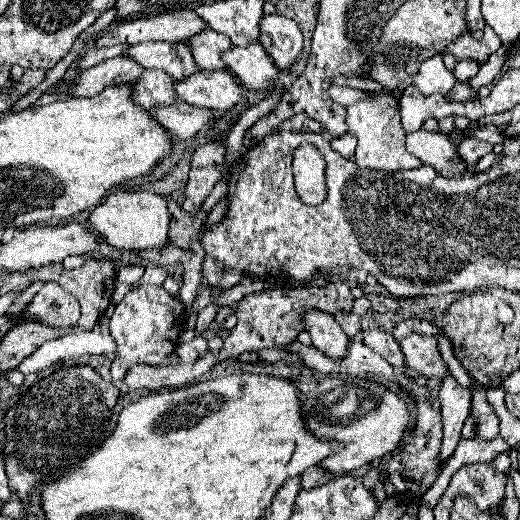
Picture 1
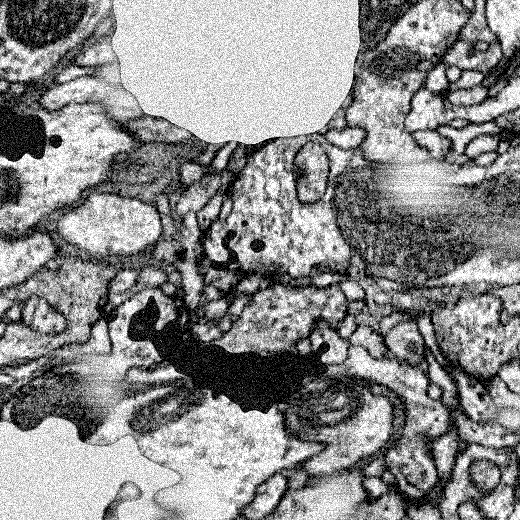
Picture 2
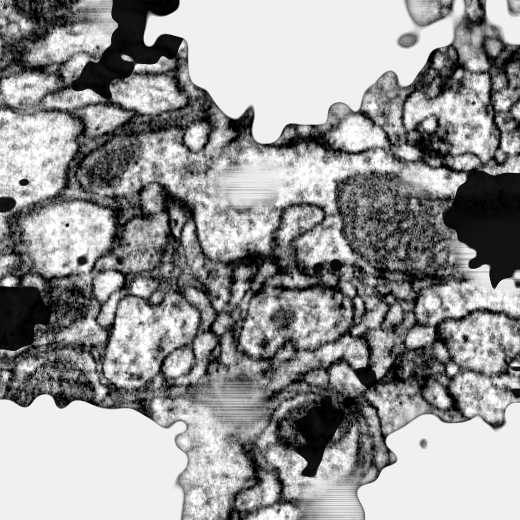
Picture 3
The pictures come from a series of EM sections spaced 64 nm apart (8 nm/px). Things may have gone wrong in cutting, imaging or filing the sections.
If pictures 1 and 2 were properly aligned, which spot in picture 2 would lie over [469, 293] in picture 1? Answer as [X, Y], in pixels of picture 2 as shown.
[455, 285]

